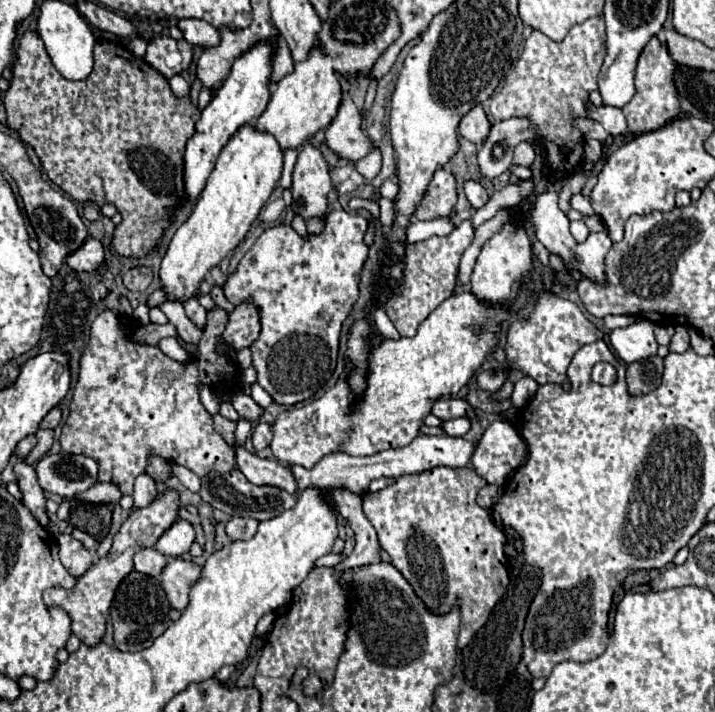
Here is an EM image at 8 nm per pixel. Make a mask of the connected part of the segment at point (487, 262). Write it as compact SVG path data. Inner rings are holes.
M506 224L498 234L494 234L484 246L476 260L474 272L470 276L470 290L478 300L486 300L486 304L494 306L506 306L512 298L512 286L516 280L520 280L532 266L530 256L530 240L526 238L526 232L522 224Z

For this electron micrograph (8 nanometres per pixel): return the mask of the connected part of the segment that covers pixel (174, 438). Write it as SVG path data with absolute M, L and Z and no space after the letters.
M222 308L210 310L208 324L200 340L200 352L196 352L196 356L190 358L188 364L180 364L168 358L158 346L134 342L130 338L130 330L126 328L128 322L124 318L108 310L102 312L92 324L90 342L80 358L80 374L70 402L70 416L60 436L62 450L68 454L84 454L94 458L98 462L98 480L118 484L122 494L132 494L134 480L146 470L150 454L158 454L164 460L174 458L174 462L190 468L200 478L204 478L208 472L230 472L234 468L234 450L214 430L212 416L204 410L198 398L200 382L210 388L222 390L234 386L236 380L236 390L240 390L240 380L236 376L236 368L230 356L216 352L216 342L222 338L228 322L226 318L228 314Z

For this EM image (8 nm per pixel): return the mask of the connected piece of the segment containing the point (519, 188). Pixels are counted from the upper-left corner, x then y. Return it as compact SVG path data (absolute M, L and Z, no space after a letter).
M522 180L520 184L508 184L506 188L498 190L492 194L492 198L488 200L486 206L482 206L480 210L476 210L474 218L472 218L472 226L478 228L480 224L484 224L486 220L490 220L502 206L510 204L520 204L524 198L528 198L532 194L532 180Z

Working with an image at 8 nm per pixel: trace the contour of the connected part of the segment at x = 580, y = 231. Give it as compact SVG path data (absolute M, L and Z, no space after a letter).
M584 222L570 223L570 232L572 232L572 236L574 236L574 240L576 240L576 242L584 242L584 240L588 238L588 234L590 234Z

